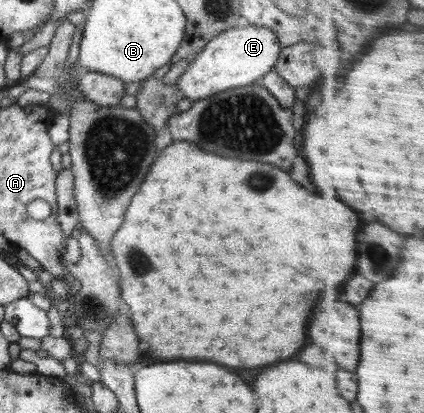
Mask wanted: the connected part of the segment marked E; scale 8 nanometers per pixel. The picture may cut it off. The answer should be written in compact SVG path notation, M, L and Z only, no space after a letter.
M247 24L245 27L233 27L222 31L204 46L204 50L189 63L188 69L178 79L176 85L180 90L180 97L186 97L188 100L202 100L202 98L212 96L217 92L257 84L264 75L273 70L281 55L281 49L278 37L269 28L263 26Z

